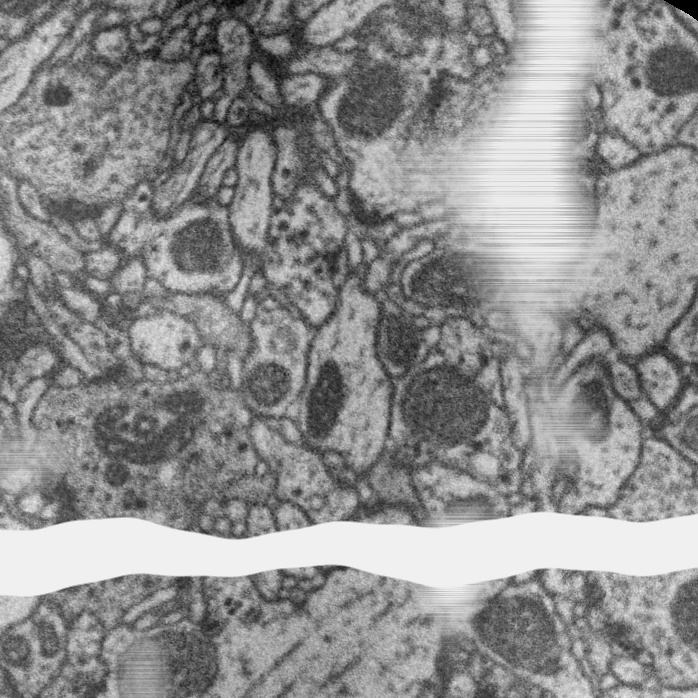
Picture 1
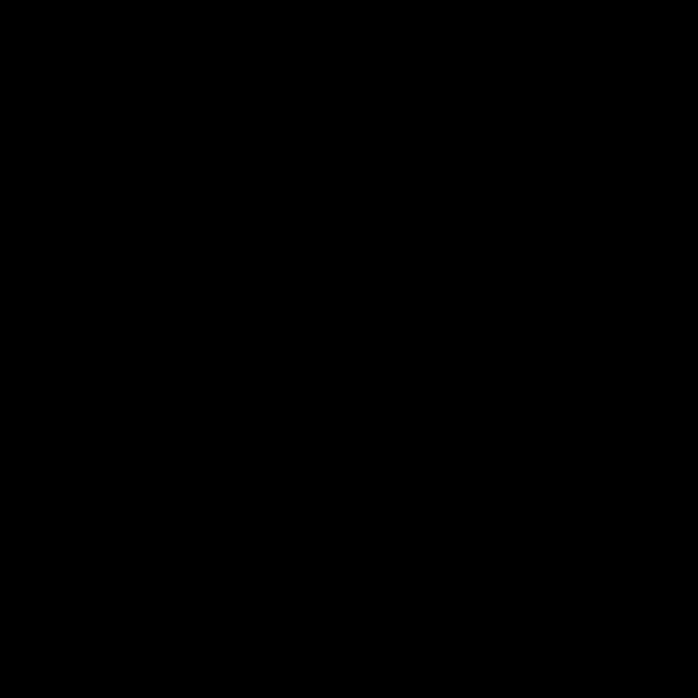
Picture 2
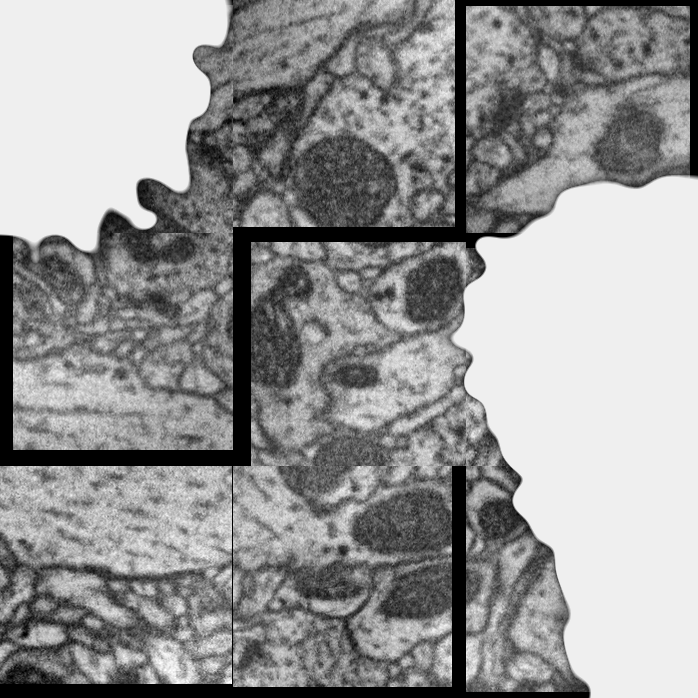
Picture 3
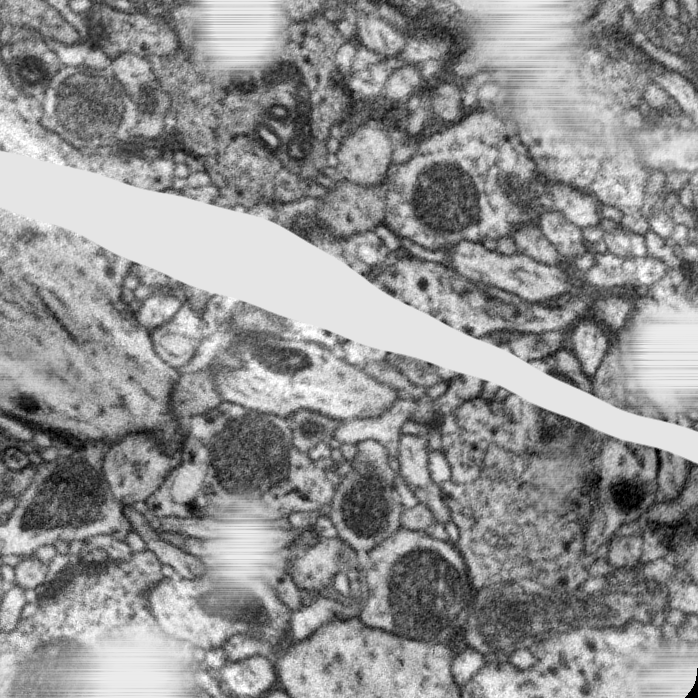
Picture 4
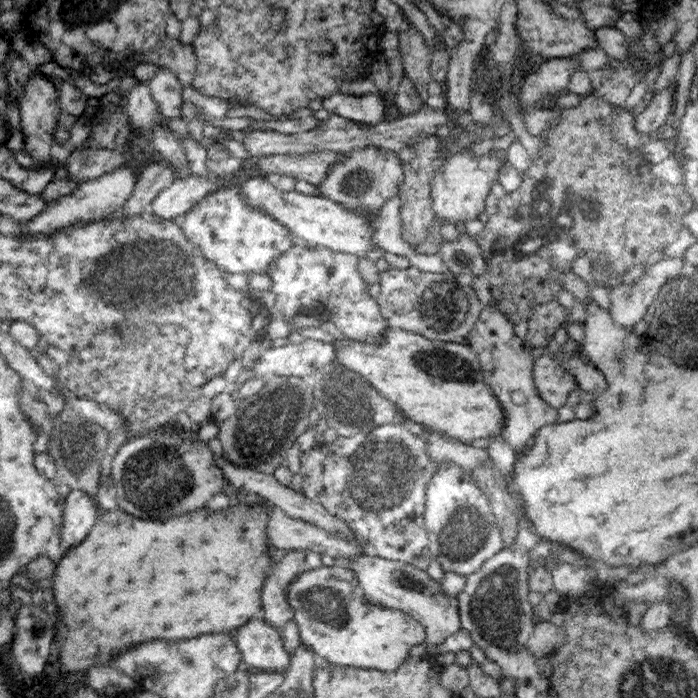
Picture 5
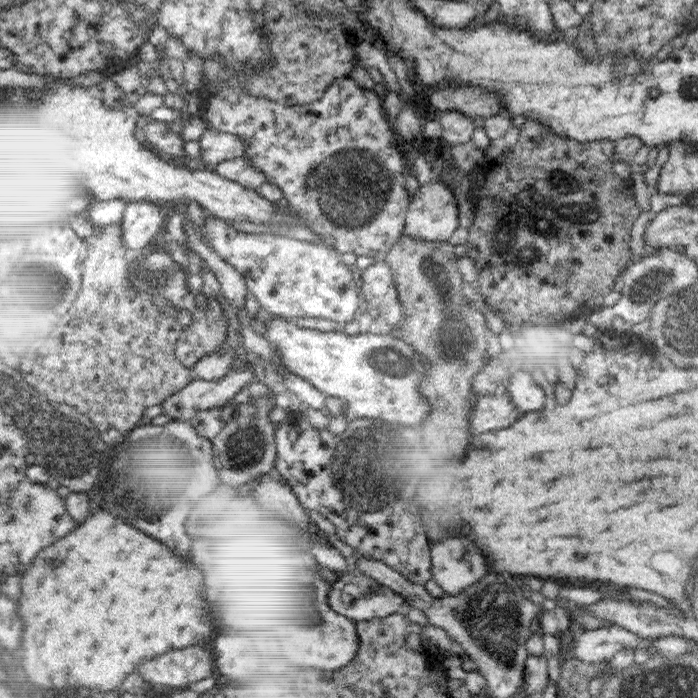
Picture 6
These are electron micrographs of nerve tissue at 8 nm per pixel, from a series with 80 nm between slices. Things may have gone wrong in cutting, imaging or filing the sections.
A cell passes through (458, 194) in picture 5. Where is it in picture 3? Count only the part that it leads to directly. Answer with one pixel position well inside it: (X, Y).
(265, 219)

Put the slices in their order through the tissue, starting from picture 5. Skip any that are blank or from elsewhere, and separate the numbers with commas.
5, 1, 4, 6, 3

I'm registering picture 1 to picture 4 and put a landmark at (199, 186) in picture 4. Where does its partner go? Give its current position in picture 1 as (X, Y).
(245, 509)

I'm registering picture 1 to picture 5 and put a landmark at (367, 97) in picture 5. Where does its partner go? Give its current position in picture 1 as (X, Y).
(114, 226)

